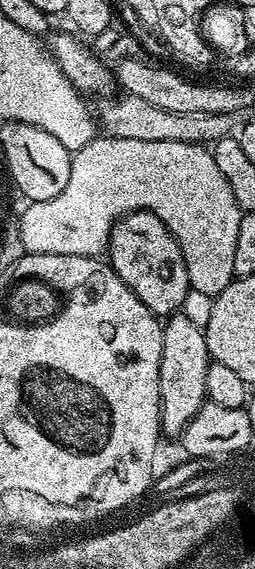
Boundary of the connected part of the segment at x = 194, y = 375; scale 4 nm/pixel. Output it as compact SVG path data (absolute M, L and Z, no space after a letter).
M173 313L163 320L162 361L158 373L160 430L165 436L179 436L185 425L206 401L206 371L210 362L201 324L185 313Z

